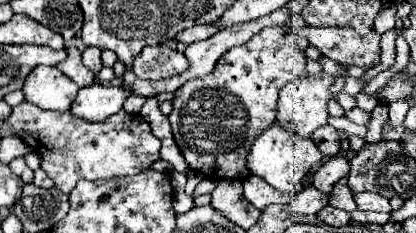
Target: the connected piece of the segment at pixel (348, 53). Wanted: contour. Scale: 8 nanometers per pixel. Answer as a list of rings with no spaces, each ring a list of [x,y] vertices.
[[[292,28],[292,32],[304,36],[310,46],[318,48],[322,56],[328,56],[336,62],[354,64],[354,66],[376,66],[380,62],[380,34],[370,32],[360,38],[350,28]]]

